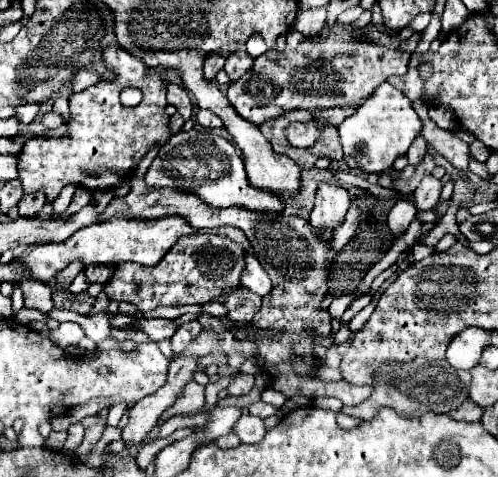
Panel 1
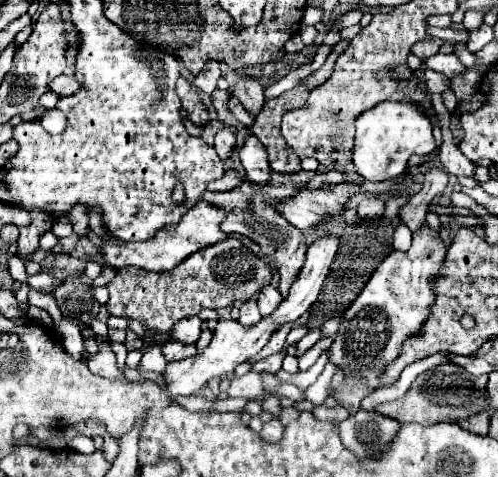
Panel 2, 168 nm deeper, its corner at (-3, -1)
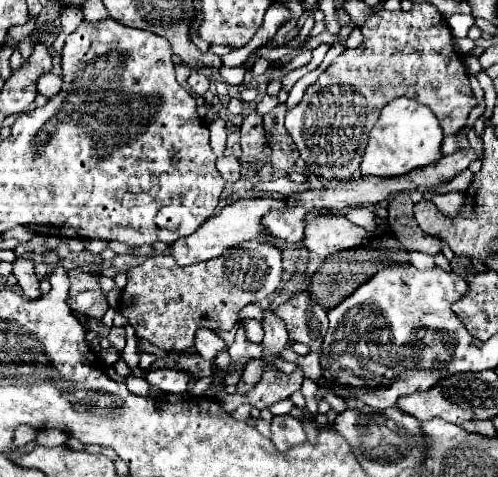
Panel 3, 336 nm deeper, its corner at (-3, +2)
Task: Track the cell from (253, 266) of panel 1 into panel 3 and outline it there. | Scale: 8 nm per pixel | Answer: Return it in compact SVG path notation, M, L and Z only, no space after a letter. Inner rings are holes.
M270 307L264 309L262 327L264 327L264 339L262 339L262 345L264 345L264 361L268 365L274 365L274 359L278 359L278 353L286 347L288 331L286 331L284 321Z

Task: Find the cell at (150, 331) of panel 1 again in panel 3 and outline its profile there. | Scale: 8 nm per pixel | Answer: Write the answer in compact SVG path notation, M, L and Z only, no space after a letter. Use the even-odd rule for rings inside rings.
M202 329L198 331L198 335L194 337L194 349L204 357L204 359L214 359L218 351L228 349L224 345L224 341L210 329Z

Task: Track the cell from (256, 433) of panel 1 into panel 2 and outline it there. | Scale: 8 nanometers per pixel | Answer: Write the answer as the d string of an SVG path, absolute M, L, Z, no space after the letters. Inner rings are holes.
M272 418L270 422L266 422L264 428L262 428L262 432L260 432L260 436L266 442L280 442L282 434L284 434L284 424L278 418Z

